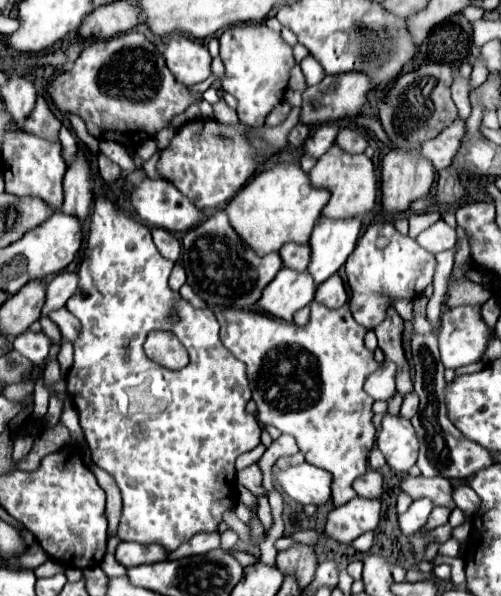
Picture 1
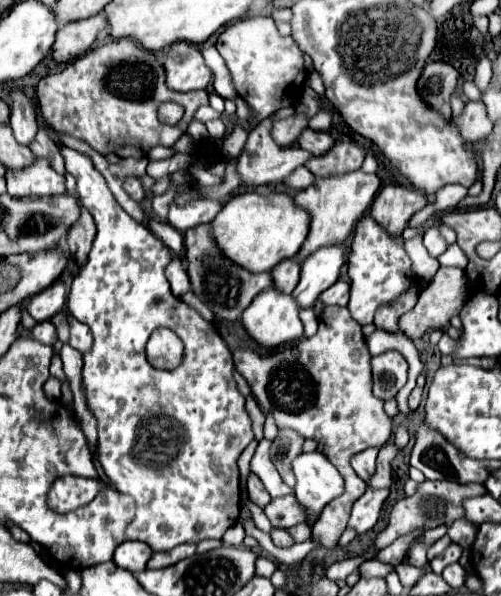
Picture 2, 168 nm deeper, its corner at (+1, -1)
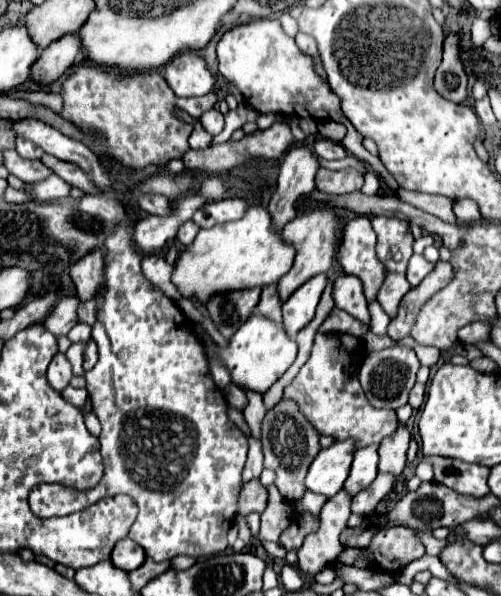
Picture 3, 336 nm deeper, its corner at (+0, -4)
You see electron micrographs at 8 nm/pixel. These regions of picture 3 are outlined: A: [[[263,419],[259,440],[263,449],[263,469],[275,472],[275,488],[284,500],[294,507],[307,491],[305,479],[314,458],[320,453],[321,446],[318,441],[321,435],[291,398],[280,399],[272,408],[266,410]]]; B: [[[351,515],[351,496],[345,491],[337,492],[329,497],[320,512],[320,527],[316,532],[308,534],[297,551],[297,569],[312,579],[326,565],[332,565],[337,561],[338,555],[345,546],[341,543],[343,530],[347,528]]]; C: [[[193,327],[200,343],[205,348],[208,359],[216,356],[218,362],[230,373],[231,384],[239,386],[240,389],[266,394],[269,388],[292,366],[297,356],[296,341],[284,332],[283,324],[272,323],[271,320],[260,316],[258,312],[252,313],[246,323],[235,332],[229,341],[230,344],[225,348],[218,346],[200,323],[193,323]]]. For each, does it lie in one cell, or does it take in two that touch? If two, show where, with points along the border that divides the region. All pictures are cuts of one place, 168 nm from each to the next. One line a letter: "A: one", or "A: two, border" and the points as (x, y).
A: one
B: one
C: one

